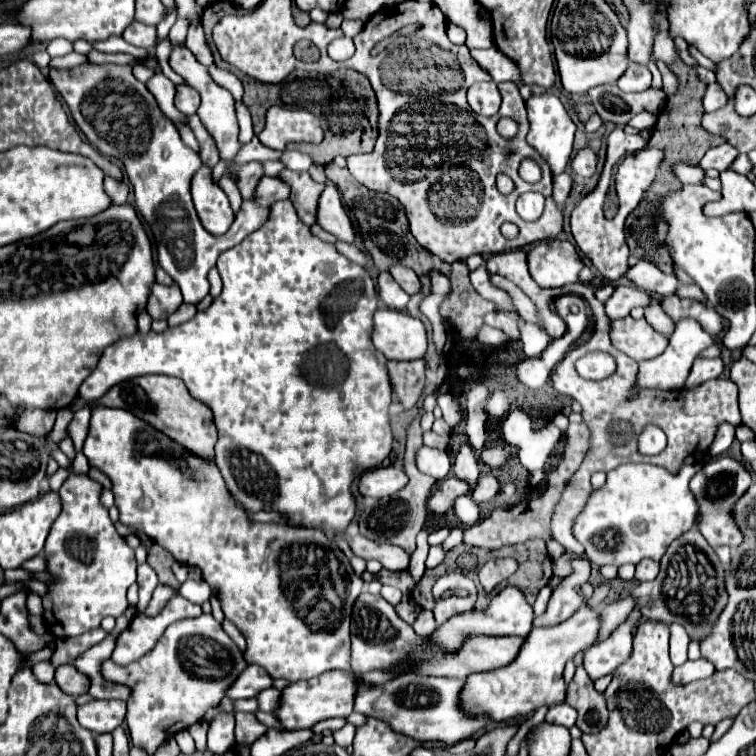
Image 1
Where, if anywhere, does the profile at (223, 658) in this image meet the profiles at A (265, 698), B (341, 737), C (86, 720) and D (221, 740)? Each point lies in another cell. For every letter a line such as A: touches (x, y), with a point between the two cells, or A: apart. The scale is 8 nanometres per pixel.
A: apart
B: apart
C: touches (126, 711)
D: touches (208, 708)

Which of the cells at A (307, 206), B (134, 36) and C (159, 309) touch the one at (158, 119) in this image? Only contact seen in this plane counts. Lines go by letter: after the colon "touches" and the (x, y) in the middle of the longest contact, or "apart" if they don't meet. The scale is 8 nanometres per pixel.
A: touches (287, 184)
B: apart
C: touches (180, 289)

